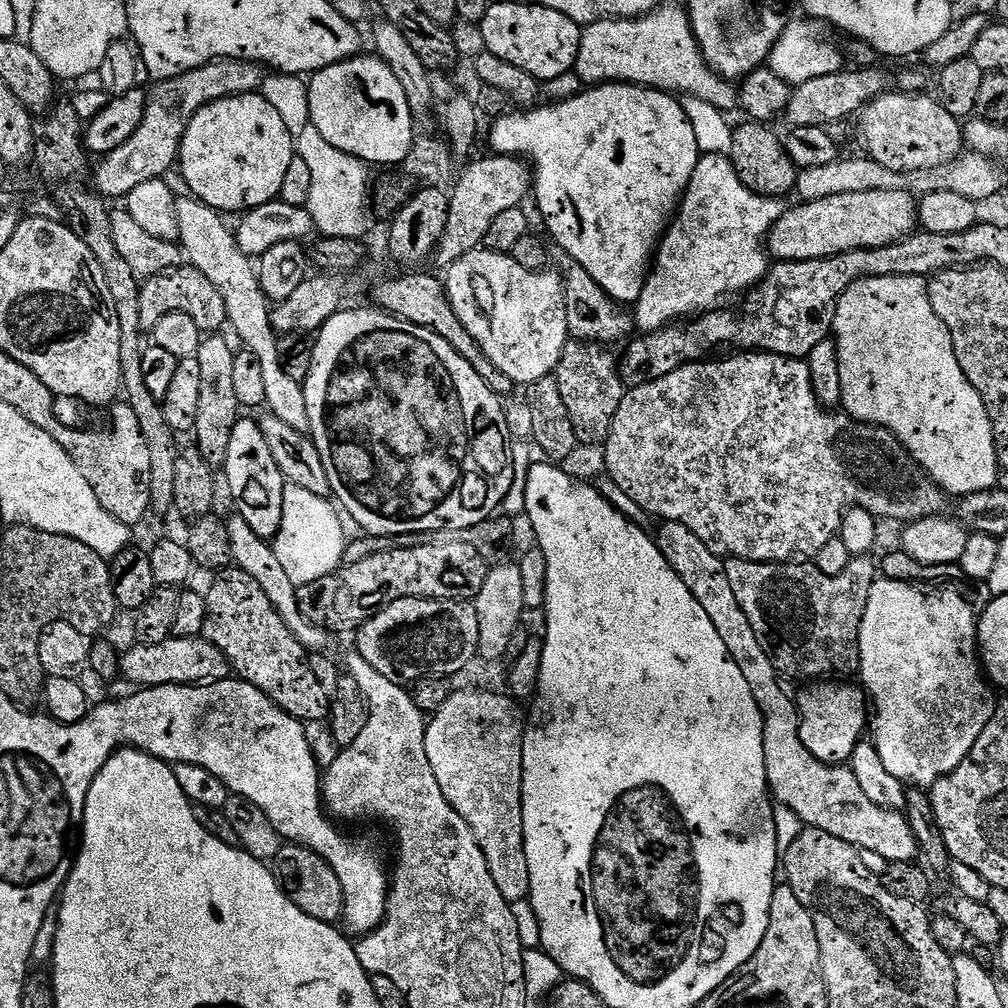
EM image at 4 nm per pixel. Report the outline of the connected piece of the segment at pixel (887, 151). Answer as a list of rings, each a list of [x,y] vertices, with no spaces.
[[[889,90],[860,111],[860,140],[868,159],[882,162],[886,170],[895,172],[934,170],[959,159],[966,144],[961,121],[949,114],[935,95],[930,95]]]

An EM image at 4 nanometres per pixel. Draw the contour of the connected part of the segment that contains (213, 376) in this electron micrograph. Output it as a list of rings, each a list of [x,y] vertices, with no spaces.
[[[220,334],[205,335],[201,339],[200,350],[195,355],[198,366],[202,369],[202,390],[198,401],[198,422],[194,429],[194,446],[214,470],[223,469],[226,450],[230,450],[230,434],[234,434],[236,421],[242,416],[240,403],[234,394],[236,352],[222,337]]]

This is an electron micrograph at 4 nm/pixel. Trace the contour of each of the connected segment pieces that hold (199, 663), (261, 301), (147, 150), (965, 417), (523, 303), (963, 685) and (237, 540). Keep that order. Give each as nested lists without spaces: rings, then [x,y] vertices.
[[[173,636],[166,642],[157,644],[137,643],[118,660],[118,672],[137,689],[157,688],[171,684],[213,684],[229,679],[230,667],[227,658],[210,642],[195,636],[178,638]]]
[[[195,198],[177,199],[176,213],[178,214],[178,241],[184,249],[187,263],[198,269],[210,280],[210,286],[214,286],[222,296],[224,303],[224,315],[227,323],[232,324],[236,336],[241,340],[243,347],[258,358],[262,366],[264,385],[266,386],[267,411],[286,426],[302,433],[308,432],[310,426],[310,414],[306,414],[306,398],[304,386],[298,382],[292,382],[289,375],[282,370],[282,362],[279,361],[278,333],[272,326],[272,314],[270,301],[264,295],[260,285],[258,268],[255,263],[243,252],[236,241],[235,231],[224,225],[225,217],[215,208],[208,208]]]
[[[225,58],[211,60],[208,64],[198,66],[178,78],[153,83],[152,93],[149,91],[146,96],[142,122],[138,130],[134,130],[134,134],[130,134],[130,138],[126,138],[126,142],[122,142],[118,150],[103,157],[97,168],[95,165],[90,176],[95,191],[105,198],[127,198],[134,186],[142,186],[142,182],[167,177],[167,172],[177,167],[180,143],[194,114],[219,100],[259,93],[265,75],[265,69],[250,60]]]
[[[925,277],[862,278],[858,282],[854,282],[840,295],[840,300],[836,303],[832,336],[835,339],[838,352],[838,378],[842,378],[840,404],[843,411],[856,420],[860,420],[863,424],[873,424],[879,428],[890,430],[890,434],[894,434],[894,438],[898,438],[898,442],[902,442],[904,449],[914,458],[914,462],[924,471],[925,476],[929,480],[933,480],[939,488],[944,489],[949,497],[959,498],[975,492],[990,492],[997,487],[996,443],[994,442],[994,430],[990,422],[990,414],[986,414],[986,406],[982,402],[978,390],[974,390],[974,386],[970,386],[966,374],[962,374],[962,370],[958,366],[958,358],[954,354],[954,342],[950,338],[950,330],[946,330],[946,326],[938,318],[938,314],[934,314],[934,306],[930,306],[928,280]]]
[[[477,250],[470,254],[466,254],[462,258],[458,258],[458,262],[447,265],[446,272],[448,272],[448,280],[445,279],[443,281],[444,290],[448,294],[448,301],[454,310],[454,314],[458,316],[458,322],[460,322],[464,329],[466,329],[466,331],[472,335],[473,339],[476,340],[477,346],[484,351],[485,358],[487,358],[498,371],[502,374],[506,374],[506,378],[510,378],[513,385],[520,386],[521,384],[521,386],[527,386],[555,373],[562,350],[567,346],[570,339],[568,334],[568,323],[566,322],[564,282],[559,271],[545,270],[542,272],[531,272],[522,266],[518,266],[518,262],[514,262],[514,258],[509,253]]]
[[[883,578],[877,579],[873,589],[870,590],[870,600],[866,605],[865,617],[862,618],[859,636],[860,669],[858,676],[862,681],[864,691],[868,693],[870,708],[874,713],[870,720],[870,742],[878,750],[878,758],[882,758],[886,770],[890,770],[890,774],[894,774],[894,778],[898,778],[905,786],[915,786],[920,790],[931,789],[933,784],[937,784],[940,779],[946,774],[950,774],[963,762],[966,754],[970,754],[974,742],[978,742],[978,734],[982,734],[982,730],[986,730],[986,722],[990,722],[990,718],[994,718],[998,696],[980,662],[976,643],[977,623],[978,617],[971,612],[970,606],[963,600],[961,593],[956,590],[921,590],[915,584],[894,582]]]
[[[235,514],[229,516],[230,518],[227,517],[226,525],[230,534],[230,550],[232,551],[235,567],[246,571],[251,578],[254,578],[254,581],[258,582],[259,586],[262,586],[262,590],[266,592],[266,596],[273,603],[274,610],[282,618],[282,622],[292,631],[304,648],[309,650],[326,649],[324,647],[327,646],[328,640],[330,640],[329,633],[325,632],[323,628],[315,628],[298,610],[298,598],[296,597],[298,585],[290,582],[290,578],[286,575],[286,570],[282,570],[275,547],[269,541],[258,538],[258,534],[254,534],[254,530],[250,530],[246,518]]]

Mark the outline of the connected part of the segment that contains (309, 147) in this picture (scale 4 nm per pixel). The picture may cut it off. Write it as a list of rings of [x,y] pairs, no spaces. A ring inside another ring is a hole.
[[[313,124],[306,126],[306,130],[302,130],[302,134],[295,137],[294,148],[298,153],[298,158],[302,162],[306,162],[307,168],[310,169],[310,198],[306,207],[312,219],[313,229],[321,237],[350,238],[351,240],[367,237],[369,165],[365,164],[363,160],[330,146],[330,142],[326,142],[326,138],[322,138],[322,134],[318,134],[318,130]]]

